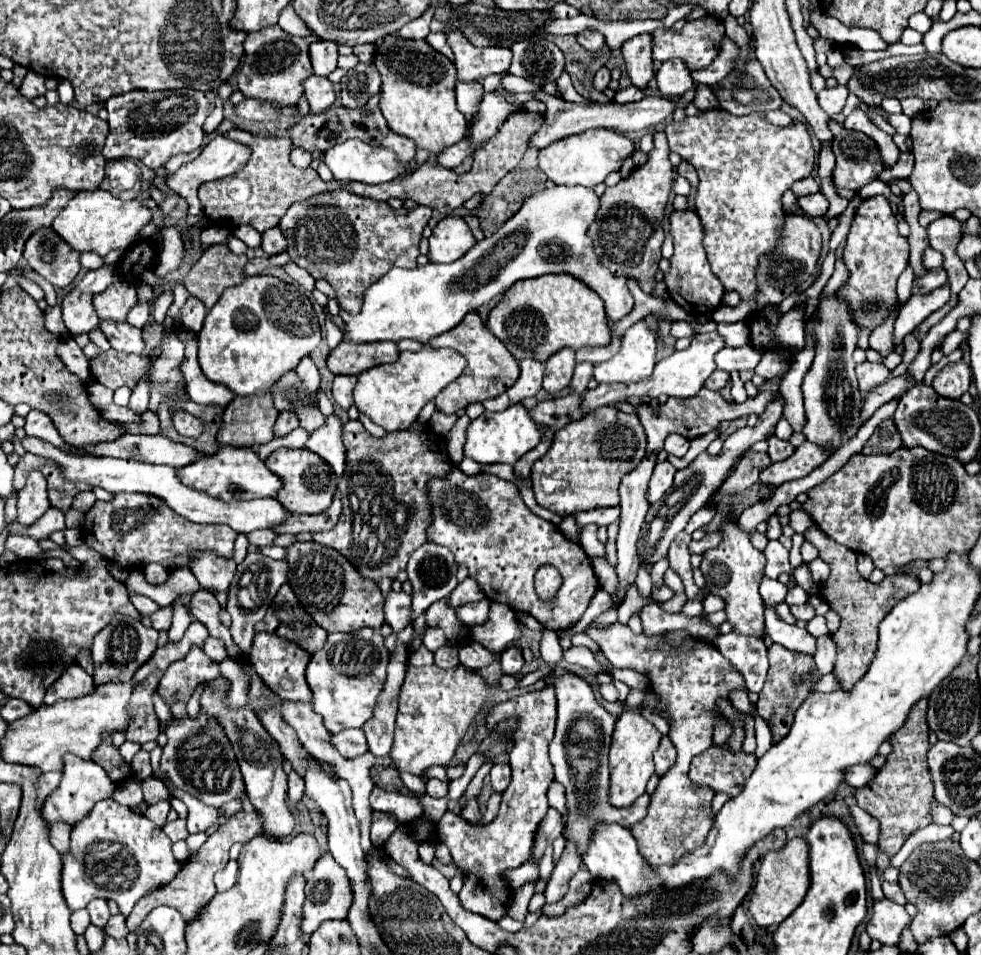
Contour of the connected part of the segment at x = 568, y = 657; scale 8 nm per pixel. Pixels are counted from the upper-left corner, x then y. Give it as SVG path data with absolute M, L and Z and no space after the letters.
M572 646L570 650L564 652L562 660L570 662L570 664L580 664L580 666L586 666L586 668L592 668L598 672L598 664L594 660L594 654L584 646Z

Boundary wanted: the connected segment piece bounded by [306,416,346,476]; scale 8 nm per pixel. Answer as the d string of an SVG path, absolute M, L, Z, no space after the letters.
M336 416L326 418L326 426L318 428L306 442L306 448L322 456L338 476L344 472L346 448L342 444L342 426Z

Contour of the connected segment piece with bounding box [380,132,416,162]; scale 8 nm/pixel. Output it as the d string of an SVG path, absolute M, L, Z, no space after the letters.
M388 132L386 138L382 138L380 144L382 144L384 148L394 150L402 162L410 162L410 160L414 158L414 154L416 154L414 142L410 142L410 138L402 138L402 136L394 134L394 132Z

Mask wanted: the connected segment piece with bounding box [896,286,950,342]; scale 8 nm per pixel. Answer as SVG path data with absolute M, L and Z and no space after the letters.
M944 286L942 290L938 288L936 292L928 296L914 296L910 298L902 308L896 318L896 342L898 338L904 338L906 334L914 332L920 322L924 322L932 312L942 308L950 298L950 288Z

